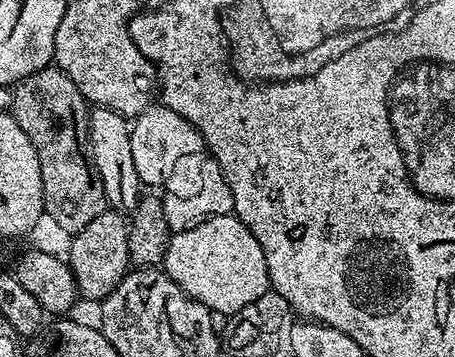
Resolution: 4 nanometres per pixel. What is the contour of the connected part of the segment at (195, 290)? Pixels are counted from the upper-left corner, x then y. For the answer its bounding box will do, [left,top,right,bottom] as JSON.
[163,213,270,316]

